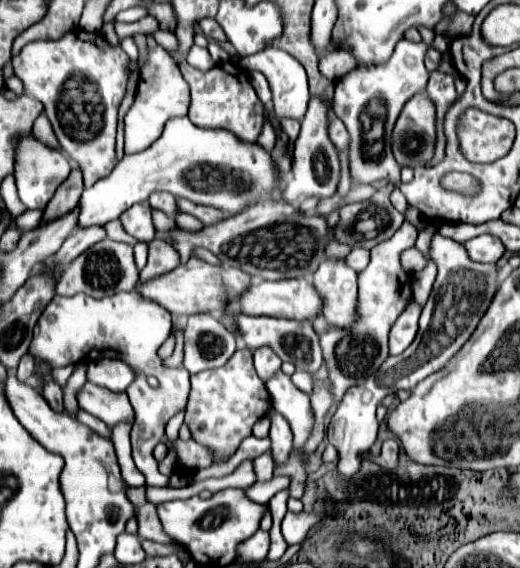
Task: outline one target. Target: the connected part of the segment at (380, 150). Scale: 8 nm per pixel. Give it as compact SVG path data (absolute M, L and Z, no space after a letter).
M400 40L392 58L376 66L360 66L342 76L336 82L334 94L334 114L346 124L350 132L350 174L356 182L376 182L388 180L394 186L400 186L400 166L392 156L392 128L404 102L414 94L426 90L430 72L424 66L426 44Z

